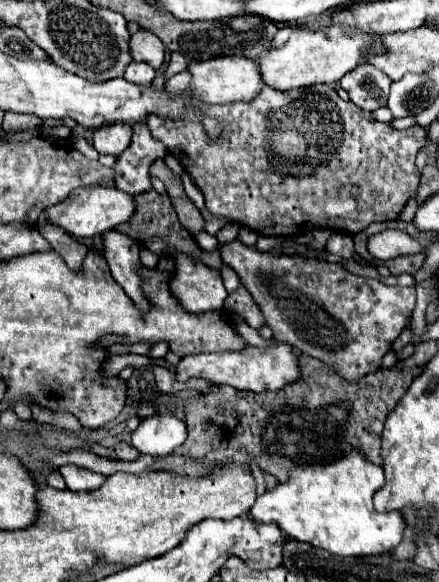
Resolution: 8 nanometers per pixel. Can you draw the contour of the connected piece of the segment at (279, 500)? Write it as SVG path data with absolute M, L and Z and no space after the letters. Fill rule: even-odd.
M359 453L317 467L295 469L287 483L265 491L251 507L259 523L277 523L283 533L297 541L313 543L331 555L365 557L395 551L403 543L405 519L401 513L379 513L373 507L373 495L383 487L383 469L367 463Z

